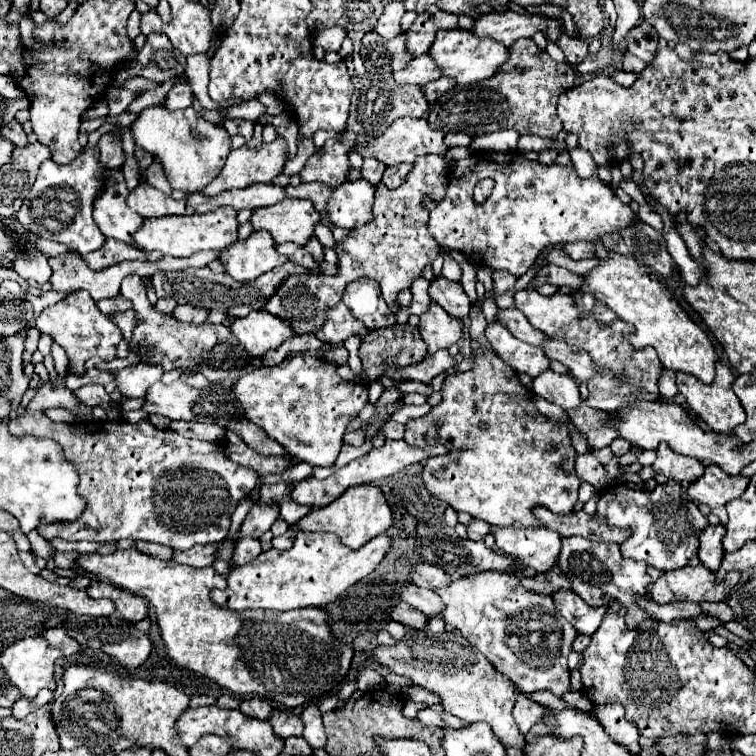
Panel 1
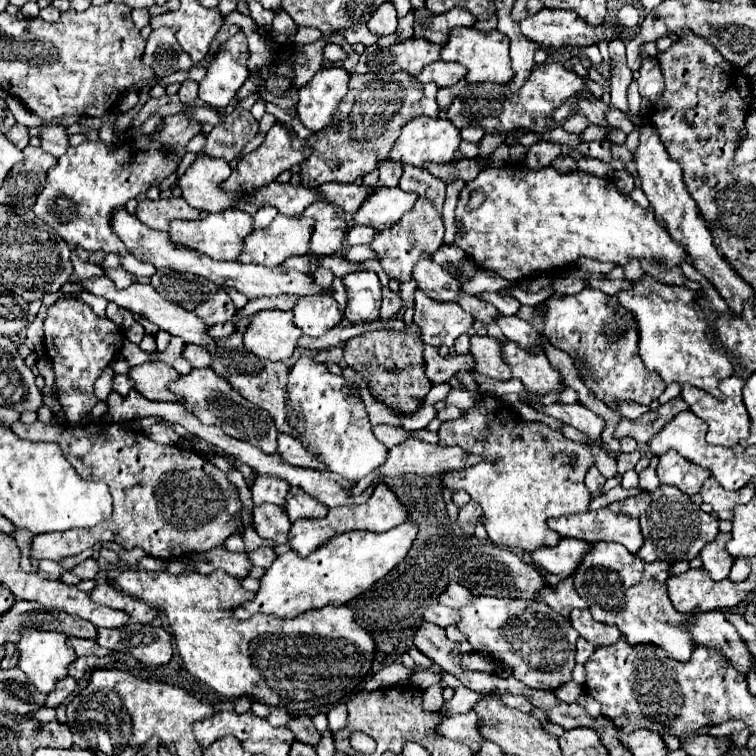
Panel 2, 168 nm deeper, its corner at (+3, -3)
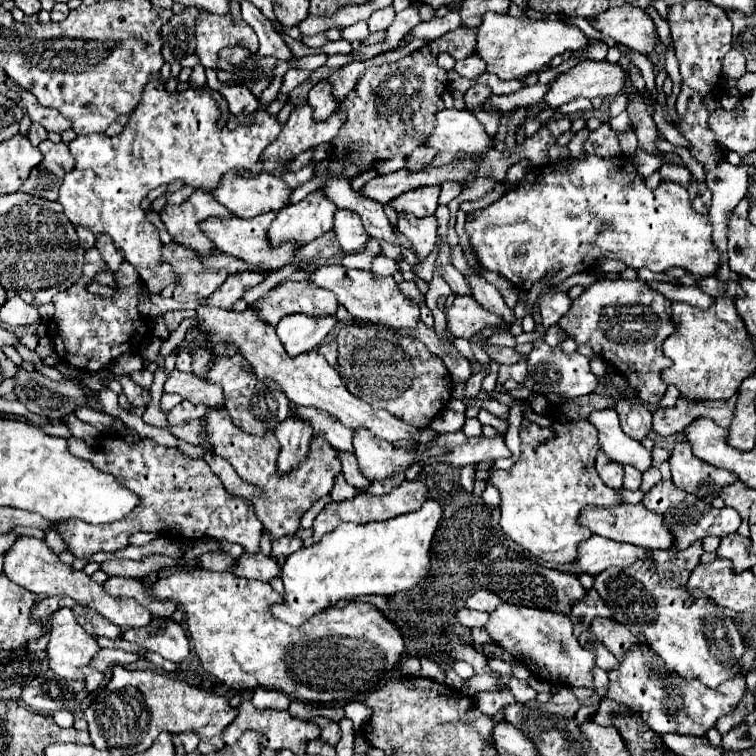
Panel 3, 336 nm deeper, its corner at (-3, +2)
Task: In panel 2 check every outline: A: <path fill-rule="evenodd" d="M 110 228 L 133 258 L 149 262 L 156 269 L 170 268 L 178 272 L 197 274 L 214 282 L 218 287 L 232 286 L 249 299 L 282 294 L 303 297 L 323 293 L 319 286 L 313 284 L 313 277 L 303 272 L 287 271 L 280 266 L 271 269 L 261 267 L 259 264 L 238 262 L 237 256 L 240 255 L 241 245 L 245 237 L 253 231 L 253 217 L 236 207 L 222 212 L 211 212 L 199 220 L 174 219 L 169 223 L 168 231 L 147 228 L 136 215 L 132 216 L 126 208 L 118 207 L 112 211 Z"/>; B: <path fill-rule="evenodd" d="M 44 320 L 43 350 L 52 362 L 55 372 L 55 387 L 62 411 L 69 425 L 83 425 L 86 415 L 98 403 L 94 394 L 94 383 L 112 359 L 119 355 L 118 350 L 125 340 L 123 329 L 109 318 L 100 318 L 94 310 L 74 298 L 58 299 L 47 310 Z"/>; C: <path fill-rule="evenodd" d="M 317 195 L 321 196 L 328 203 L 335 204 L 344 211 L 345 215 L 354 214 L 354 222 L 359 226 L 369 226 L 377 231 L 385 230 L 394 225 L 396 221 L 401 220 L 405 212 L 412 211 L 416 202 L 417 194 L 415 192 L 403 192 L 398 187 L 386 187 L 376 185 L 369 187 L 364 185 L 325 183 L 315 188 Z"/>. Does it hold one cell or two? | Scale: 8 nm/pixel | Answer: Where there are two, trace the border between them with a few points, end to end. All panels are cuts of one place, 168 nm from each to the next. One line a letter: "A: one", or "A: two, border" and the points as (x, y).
A: two, border (167, 231), (168, 238), (175, 245), (200, 251), (216, 260), (236, 261)
B: one
C: two, border (373, 187), (355, 210), (355, 213)

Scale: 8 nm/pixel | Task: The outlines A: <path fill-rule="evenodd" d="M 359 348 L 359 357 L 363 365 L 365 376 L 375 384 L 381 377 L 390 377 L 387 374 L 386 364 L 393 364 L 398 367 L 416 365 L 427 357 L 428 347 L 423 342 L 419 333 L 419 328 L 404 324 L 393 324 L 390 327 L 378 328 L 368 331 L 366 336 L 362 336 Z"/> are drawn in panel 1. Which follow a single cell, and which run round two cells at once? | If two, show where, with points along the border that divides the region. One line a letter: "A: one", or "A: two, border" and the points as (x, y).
A: one

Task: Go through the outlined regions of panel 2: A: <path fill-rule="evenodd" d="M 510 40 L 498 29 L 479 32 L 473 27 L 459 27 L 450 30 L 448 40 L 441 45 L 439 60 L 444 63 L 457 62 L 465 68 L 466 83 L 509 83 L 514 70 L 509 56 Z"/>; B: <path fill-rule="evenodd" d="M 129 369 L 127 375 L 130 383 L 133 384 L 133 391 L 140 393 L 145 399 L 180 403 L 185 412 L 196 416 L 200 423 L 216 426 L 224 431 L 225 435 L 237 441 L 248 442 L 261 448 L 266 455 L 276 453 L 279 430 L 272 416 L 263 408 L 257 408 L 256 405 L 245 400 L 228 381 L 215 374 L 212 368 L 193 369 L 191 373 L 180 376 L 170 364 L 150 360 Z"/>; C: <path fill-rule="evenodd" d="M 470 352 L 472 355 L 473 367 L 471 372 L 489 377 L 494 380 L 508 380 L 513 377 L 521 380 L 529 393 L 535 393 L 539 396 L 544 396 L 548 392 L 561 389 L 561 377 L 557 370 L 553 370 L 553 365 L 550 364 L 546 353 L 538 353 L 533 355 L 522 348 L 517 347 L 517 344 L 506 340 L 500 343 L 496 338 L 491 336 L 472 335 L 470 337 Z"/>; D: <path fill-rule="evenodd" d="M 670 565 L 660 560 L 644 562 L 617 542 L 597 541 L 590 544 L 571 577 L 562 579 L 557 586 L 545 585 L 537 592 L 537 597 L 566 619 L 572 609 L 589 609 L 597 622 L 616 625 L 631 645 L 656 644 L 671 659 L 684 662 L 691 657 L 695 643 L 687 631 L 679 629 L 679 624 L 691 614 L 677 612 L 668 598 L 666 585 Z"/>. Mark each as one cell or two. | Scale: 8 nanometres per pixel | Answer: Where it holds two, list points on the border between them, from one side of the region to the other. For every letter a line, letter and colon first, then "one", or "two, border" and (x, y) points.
A: one
B: two, border (180, 376), (173, 379), (166, 387), (177, 397), (177, 401)
C: two, border (501, 343), (500, 355), (508, 367), (511, 376)
D: two, border (571, 577), (573, 588), (587, 604), (588, 608)

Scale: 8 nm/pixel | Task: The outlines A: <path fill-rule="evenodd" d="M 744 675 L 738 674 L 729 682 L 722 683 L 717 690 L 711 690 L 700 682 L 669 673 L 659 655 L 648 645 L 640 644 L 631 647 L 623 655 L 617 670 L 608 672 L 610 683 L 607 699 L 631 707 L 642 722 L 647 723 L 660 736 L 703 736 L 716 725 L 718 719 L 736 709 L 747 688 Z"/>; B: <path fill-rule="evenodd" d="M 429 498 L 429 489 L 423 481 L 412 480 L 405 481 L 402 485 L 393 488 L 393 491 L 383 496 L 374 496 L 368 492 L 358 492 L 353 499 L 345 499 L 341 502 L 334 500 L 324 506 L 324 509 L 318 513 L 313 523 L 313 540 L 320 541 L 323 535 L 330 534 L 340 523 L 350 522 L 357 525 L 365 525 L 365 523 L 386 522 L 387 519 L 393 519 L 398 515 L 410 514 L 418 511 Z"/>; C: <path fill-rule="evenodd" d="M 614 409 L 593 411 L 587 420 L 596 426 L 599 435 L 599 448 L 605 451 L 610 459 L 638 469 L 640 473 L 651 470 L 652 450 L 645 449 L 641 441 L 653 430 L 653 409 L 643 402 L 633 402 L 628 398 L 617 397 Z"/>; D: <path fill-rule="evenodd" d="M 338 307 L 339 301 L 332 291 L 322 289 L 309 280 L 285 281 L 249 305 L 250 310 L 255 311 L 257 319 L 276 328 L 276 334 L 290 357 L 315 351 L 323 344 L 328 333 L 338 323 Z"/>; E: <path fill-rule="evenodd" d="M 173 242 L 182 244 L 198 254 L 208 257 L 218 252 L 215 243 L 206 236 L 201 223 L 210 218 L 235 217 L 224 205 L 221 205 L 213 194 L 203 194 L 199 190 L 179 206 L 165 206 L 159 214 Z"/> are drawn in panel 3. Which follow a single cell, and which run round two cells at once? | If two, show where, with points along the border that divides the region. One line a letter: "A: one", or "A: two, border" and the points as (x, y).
A: one
B: one
C: two, border (614, 408), (621, 428), (640, 442)
D: two, border (335, 314), (288, 314), (277, 323), (276, 327)
E: one

